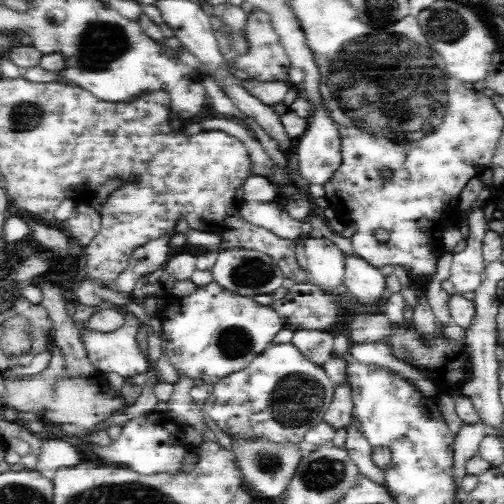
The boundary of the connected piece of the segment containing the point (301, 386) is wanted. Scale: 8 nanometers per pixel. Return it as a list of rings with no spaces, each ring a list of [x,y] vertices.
[[[276,344],[256,356],[244,370],[214,384],[214,392],[204,402],[202,410],[224,434],[230,432],[236,436],[240,432],[248,438],[266,436],[272,442],[302,444],[306,432],[324,422],[334,394],[336,386],[324,368],[304,358],[294,344]]]

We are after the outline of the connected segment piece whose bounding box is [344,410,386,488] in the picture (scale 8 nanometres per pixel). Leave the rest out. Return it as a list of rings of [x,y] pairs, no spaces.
[[[352,410],[352,420],[346,426],[346,432],[348,434],[346,434],[346,446],[344,446],[344,450],[348,450],[350,458],[356,462],[356,466],[360,470],[360,476],[366,476],[366,478],[370,478],[370,482],[376,482],[382,488],[386,488],[384,470],[378,470],[372,464],[372,450],[374,448],[370,446],[368,438],[362,432],[362,426],[360,426],[360,422],[356,418],[358,418],[356,412]]]

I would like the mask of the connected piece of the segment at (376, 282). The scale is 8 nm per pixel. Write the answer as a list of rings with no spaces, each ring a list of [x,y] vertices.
[[[344,254],[344,280],[348,292],[368,308],[380,306],[380,298],[386,290],[386,278],[378,268],[362,260],[358,254]]]

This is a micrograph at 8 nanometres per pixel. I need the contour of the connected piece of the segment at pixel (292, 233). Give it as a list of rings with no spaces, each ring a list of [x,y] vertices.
[[[276,202],[242,204],[240,216],[246,222],[250,222],[250,226],[264,228],[282,240],[294,240],[296,242],[300,238],[306,238],[306,234],[308,234],[308,226],[290,218],[284,210],[278,208]]]

